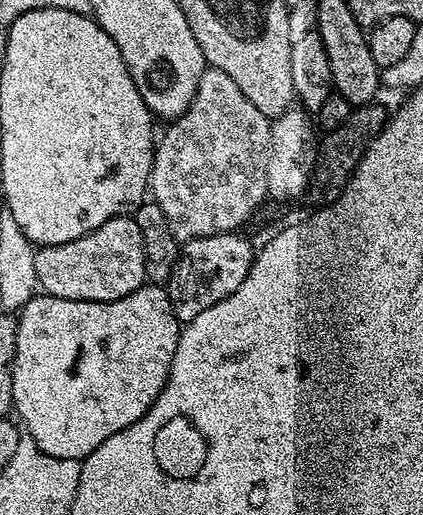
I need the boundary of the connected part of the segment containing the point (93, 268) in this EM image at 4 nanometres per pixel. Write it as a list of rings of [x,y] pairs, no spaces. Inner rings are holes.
[[[118,216],[70,242],[40,247],[34,260],[38,287],[63,302],[119,300],[147,282],[143,235],[133,216]]]

